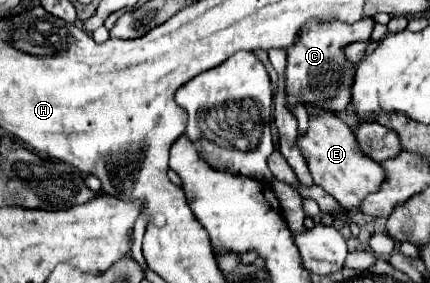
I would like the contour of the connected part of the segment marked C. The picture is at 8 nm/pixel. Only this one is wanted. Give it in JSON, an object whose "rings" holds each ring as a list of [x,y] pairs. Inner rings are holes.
{"rings":[[[363,18],[355,24],[343,22],[313,22],[303,26],[303,34],[291,50],[287,50],[287,70],[285,82],[287,92],[301,100],[303,104],[313,104],[319,110],[333,110],[341,112],[351,100],[351,86],[353,86],[353,64],[345,60],[341,48],[351,42],[367,42],[373,32],[373,18]]]}

